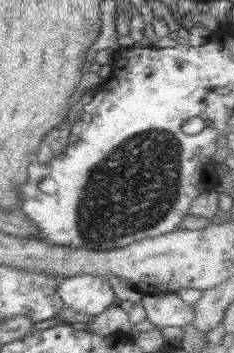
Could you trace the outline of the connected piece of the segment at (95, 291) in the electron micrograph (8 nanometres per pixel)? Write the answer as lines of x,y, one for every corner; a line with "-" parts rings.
85,274
67,277
60,281
57,293
65,306
89,314
99,314
117,300
106,278

